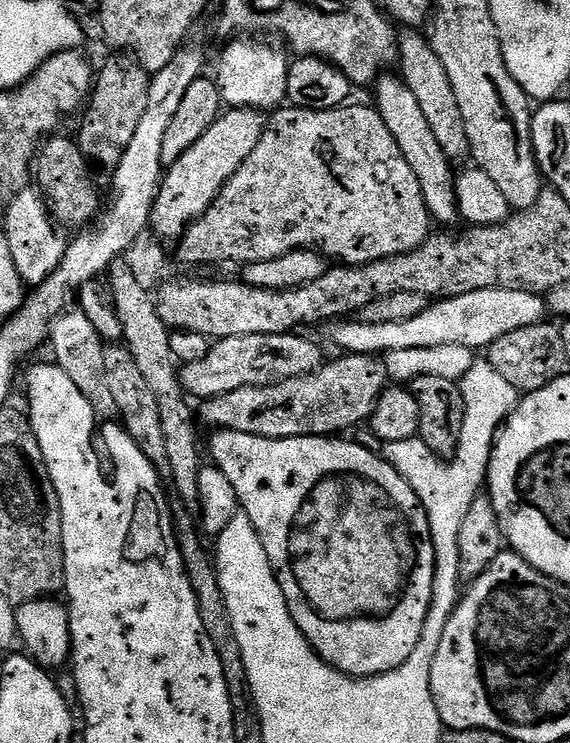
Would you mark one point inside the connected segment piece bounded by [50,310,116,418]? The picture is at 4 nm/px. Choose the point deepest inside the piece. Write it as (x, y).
(79, 350)

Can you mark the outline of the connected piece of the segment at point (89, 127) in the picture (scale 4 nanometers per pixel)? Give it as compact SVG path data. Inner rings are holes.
M112 54L112 57L101 68L99 65L95 73L92 94L88 97L86 107L82 112L84 121L80 124L80 133L75 133L74 139L80 148L80 153L88 159L89 165L95 171L97 168L104 178L111 178L118 170L118 164L122 162L122 154L126 146L130 146L130 142L134 139L138 121L144 117L146 111L151 81L152 76L148 71L134 57L127 54Z

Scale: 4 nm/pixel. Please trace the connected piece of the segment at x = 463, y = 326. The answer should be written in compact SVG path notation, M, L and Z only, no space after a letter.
M487 288L449 300L429 303L418 318L407 322L362 322L358 318L344 318L327 325L328 336L344 354L376 356L394 350L422 350L434 346L466 346L473 350L487 350L502 334L514 334L526 326L543 324L546 320L546 300L543 295L522 290Z

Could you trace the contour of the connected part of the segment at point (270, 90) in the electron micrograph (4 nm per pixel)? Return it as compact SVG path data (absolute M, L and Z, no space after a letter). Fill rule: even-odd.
M236 38L224 52L220 65L216 68L214 79L220 88L220 99L225 105L234 108L259 108L276 110L285 103L288 91L289 57L284 57L276 48L259 44L256 38Z

